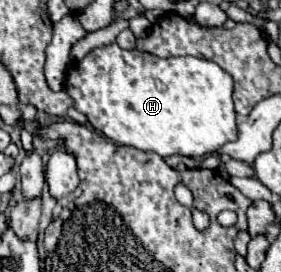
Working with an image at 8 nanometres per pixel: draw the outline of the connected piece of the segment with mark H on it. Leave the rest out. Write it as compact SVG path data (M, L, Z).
M115 42L91 50L83 60L69 70L65 92L73 98L73 106L87 116L91 126L109 140L133 146L137 150L151 150L159 156L191 156L201 158L219 150L225 142L237 138L237 122L233 110L233 78L215 62L195 56L159 58L149 52L123 50Z

